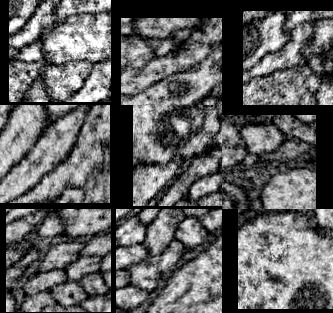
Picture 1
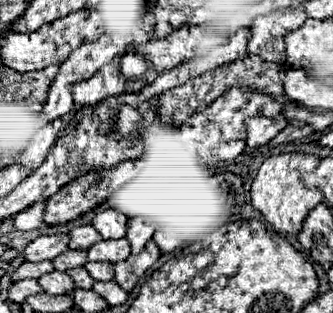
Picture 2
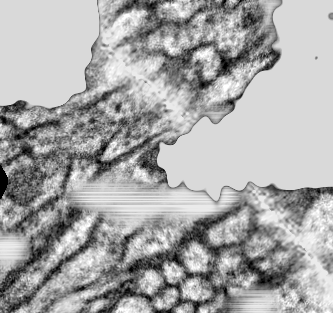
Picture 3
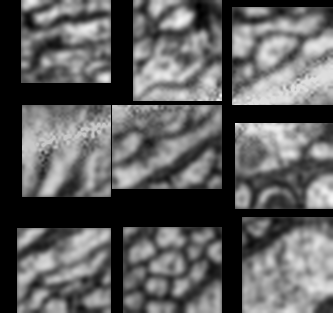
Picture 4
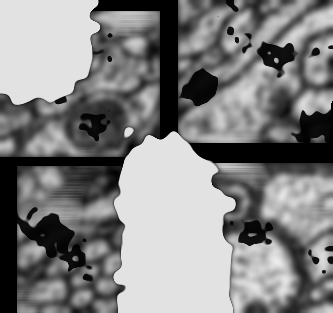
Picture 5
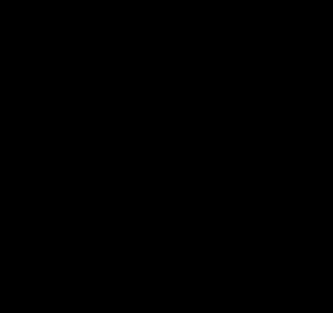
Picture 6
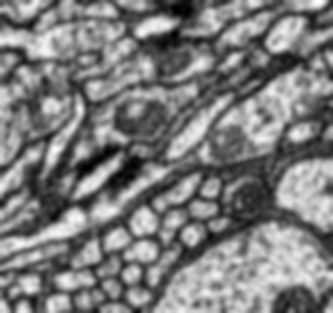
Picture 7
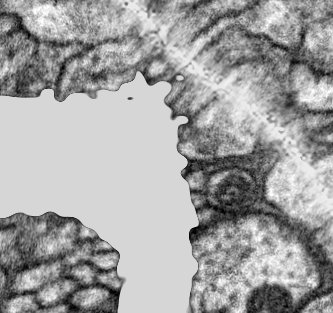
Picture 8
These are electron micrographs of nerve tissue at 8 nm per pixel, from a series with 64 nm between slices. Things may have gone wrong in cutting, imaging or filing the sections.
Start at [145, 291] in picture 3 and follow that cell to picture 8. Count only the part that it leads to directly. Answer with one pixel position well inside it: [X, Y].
[62, 238]

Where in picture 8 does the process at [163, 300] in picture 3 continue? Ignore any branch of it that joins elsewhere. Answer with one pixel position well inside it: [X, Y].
[81, 253]

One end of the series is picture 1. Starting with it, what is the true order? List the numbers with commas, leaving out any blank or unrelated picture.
1, 2, 8, 7, 4, 5, 3

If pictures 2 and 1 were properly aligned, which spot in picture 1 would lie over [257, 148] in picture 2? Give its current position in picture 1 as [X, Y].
[263, 161]

